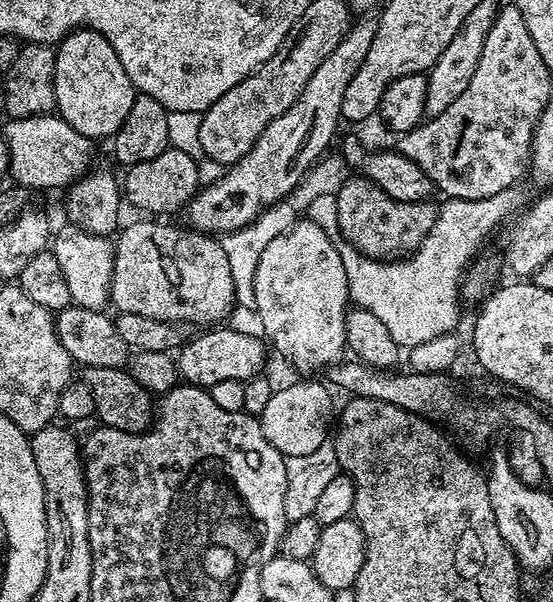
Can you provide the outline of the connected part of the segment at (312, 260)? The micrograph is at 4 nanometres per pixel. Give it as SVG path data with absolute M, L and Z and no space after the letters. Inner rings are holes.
M298 219L285 233L268 243L255 270L255 316L261 320L260 332L294 365L309 375L312 369L328 370L346 356L345 316L351 308L347 271L339 259L337 241L329 238L330 230L320 221Z

